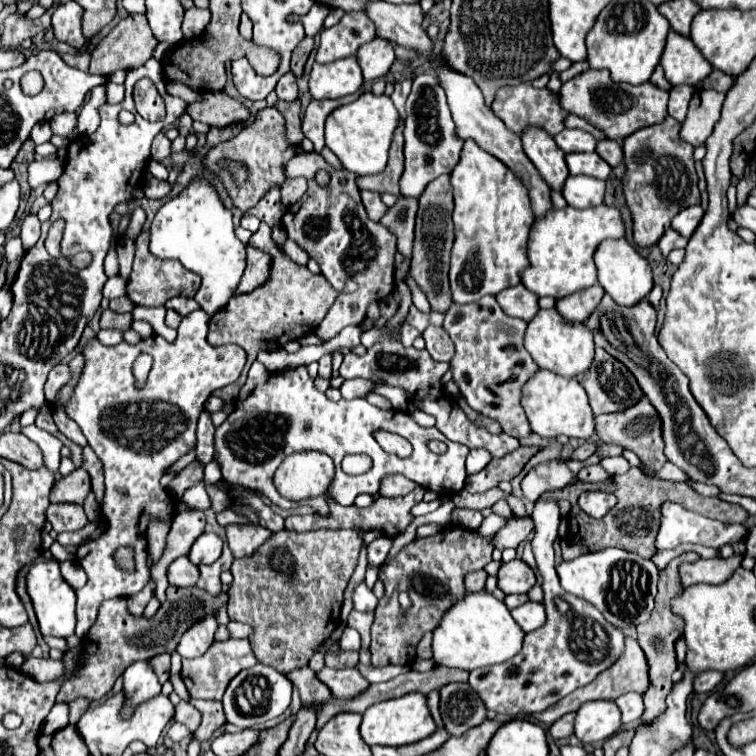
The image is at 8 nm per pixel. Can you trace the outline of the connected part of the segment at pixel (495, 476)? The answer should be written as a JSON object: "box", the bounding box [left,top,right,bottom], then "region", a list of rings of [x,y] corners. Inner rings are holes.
{"box":[465,447,537,493],"region":[[[519,447],[503,459],[493,459],[483,471],[466,479],[465,489],[470,493],[483,493],[491,487],[497,487],[499,481],[511,481],[535,451],[537,447]]]}

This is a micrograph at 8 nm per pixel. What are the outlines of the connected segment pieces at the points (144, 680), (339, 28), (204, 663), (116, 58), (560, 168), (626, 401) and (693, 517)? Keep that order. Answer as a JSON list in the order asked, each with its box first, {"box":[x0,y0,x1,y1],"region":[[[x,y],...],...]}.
[{"box":[119,661,161,719],"region":[[[137,661],[123,673],[123,695],[125,703],[119,711],[121,719],[131,719],[135,709],[141,703],[147,703],[149,699],[157,697],[161,693],[161,683],[157,677],[151,677],[153,669],[147,661]]]},{"box":[317,11,375,63],"region":[[[349,11],[341,21],[321,31],[317,49],[317,63],[331,63],[337,59],[353,57],[361,45],[375,39],[375,23],[365,11]]]},{"box":[181,639,257,699],"region":[[[225,639],[225,641],[213,641],[211,647],[195,659],[183,659],[181,677],[195,699],[221,699],[225,693],[227,683],[239,673],[239,669],[247,669],[255,665],[257,659],[251,651],[251,645],[247,639]]]},{"box":[89,15,159,77],"region":[[[127,15],[125,19],[121,19],[111,31],[107,37],[103,37],[97,47],[93,49],[91,53],[91,67],[89,67],[89,73],[93,75],[103,75],[103,77],[109,77],[111,73],[123,69],[123,71],[131,71],[131,69],[137,69],[141,67],[147,59],[153,57],[153,51],[155,47],[159,45],[159,41],[155,39],[145,15]]]},{"box":[521,129,569,191],"region":[[[527,129],[521,135],[521,141],[527,157],[539,169],[547,185],[553,191],[561,191],[569,177],[569,169],[565,163],[565,153],[559,151],[555,139],[547,135],[543,129]]]},{"box":[577,349,643,415],"region":[[[603,349],[595,351],[593,365],[583,375],[577,375],[577,381],[583,385],[583,389],[589,395],[589,405],[593,409],[593,415],[625,411],[629,407],[633,407],[643,397],[643,391],[641,391],[639,383],[635,381],[633,373],[621,361],[617,361],[613,355],[609,355]]]},{"box":[655,503,747,555],"region":[[[665,503],[663,509],[661,509],[661,529],[657,533],[657,539],[655,539],[655,547],[661,551],[661,549],[673,549],[681,543],[699,543],[699,545],[707,545],[707,547],[721,547],[725,543],[735,543],[739,547],[735,547],[735,553],[743,555],[745,551],[745,545],[741,543],[743,535],[747,533],[747,529],[743,525],[727,525],[727,523],[721,523],[721,521],[715,521],[715,519],[709,519],[709,517],[703,517],[699,513],[693,513],[677,503]]]}]

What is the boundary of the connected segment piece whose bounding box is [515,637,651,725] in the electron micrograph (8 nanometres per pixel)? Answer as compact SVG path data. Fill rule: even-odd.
M627 637L627 643L625 643L625 653L621 655L619 663L615 663L615 667L609 667L607 671L603 671L603 675L597 675L595 681L591 681L587 687L581 687L579 691L573 691L569 693L567 697L559 699L555 705L551 705L547 711L541 711L541 713L533 713L533 715L519 715L515 719L533 719L533 721L539 721L543 725L551 725L555 723L559 717L563 717L565 713L571 713L571 711L577 711L583 703L587 701L597 701L597 699L609 699L609 701L615 701L617 697L629 693L629 691L637 691L637 693L645 693L647 689L651 687L651 679L649 679L649 663L647 663L647 657L643 653L643 649L639 647L639 643L635 639L629 639Z

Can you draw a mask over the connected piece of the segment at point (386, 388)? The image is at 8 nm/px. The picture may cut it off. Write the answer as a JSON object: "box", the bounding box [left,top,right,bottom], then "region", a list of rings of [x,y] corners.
{"box":[375,383,407,411],"region":[[[379,383],[379,387],[375,387],[375,393],[387,397],[393,403],[393,409],[399,409],[401,411],[407,405],[407,393],[401,387],[391,387],[387,383]]]}

